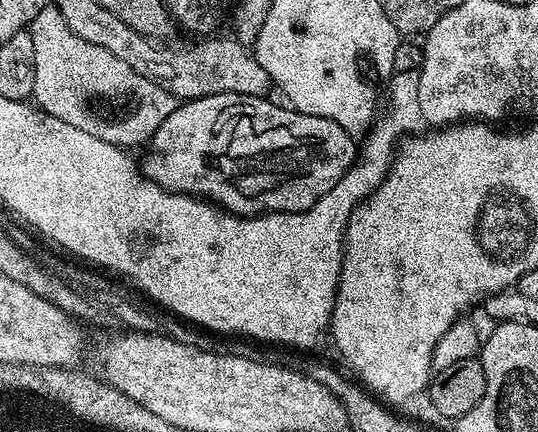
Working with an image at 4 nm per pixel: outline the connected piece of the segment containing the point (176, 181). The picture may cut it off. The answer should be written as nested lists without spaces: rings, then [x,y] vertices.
[[[238,93],[212,94],[177,103],[147,145],[144,164],[142,160],[144,177],[168,192],[199,196],[235,216],[305,212],[355,164],[358,144],[338,126],[338,122],[302,114],[291,106],[280,104],[271,104],[264,96]]]

